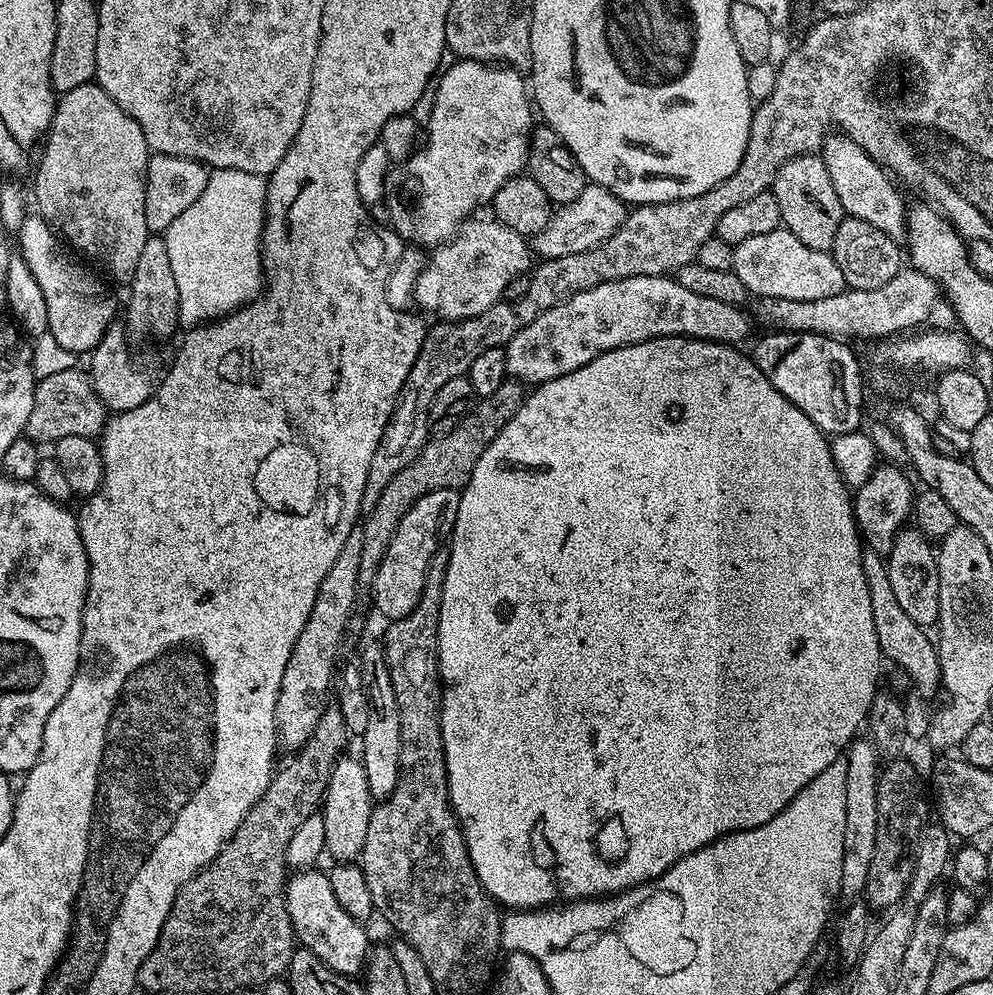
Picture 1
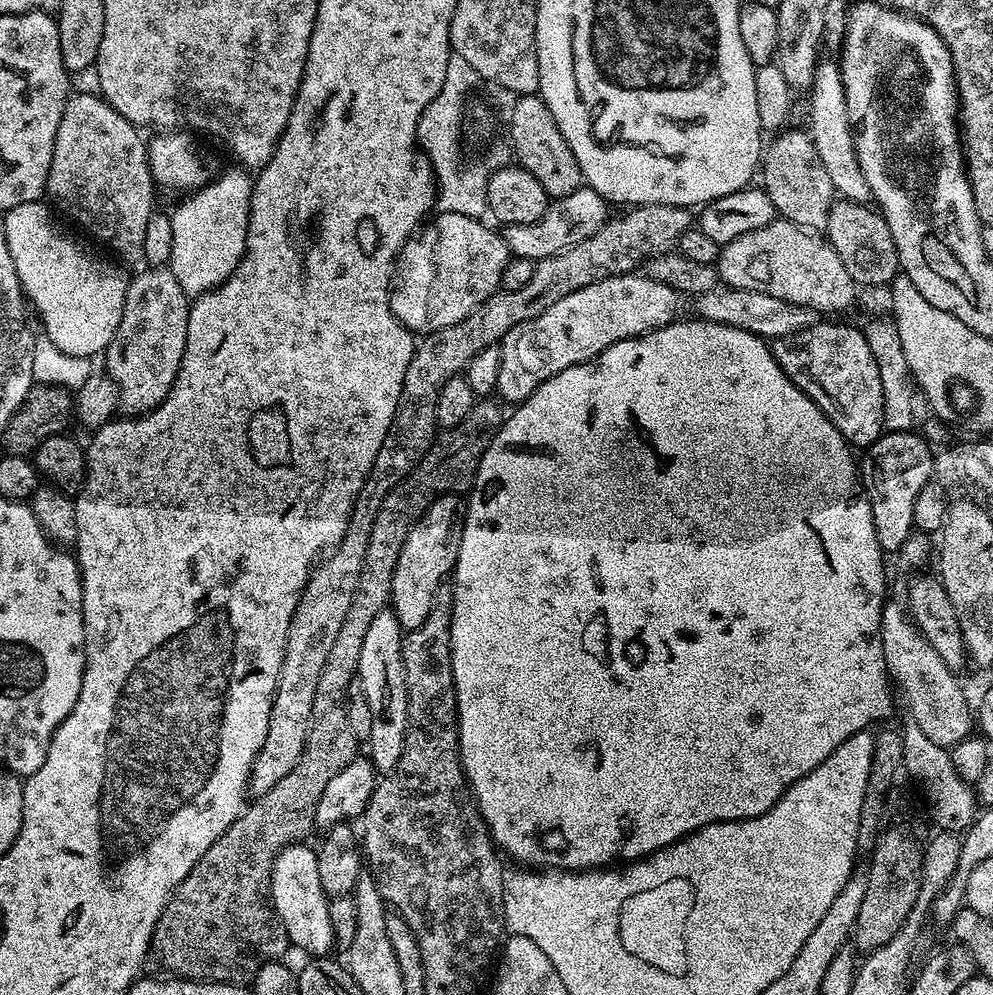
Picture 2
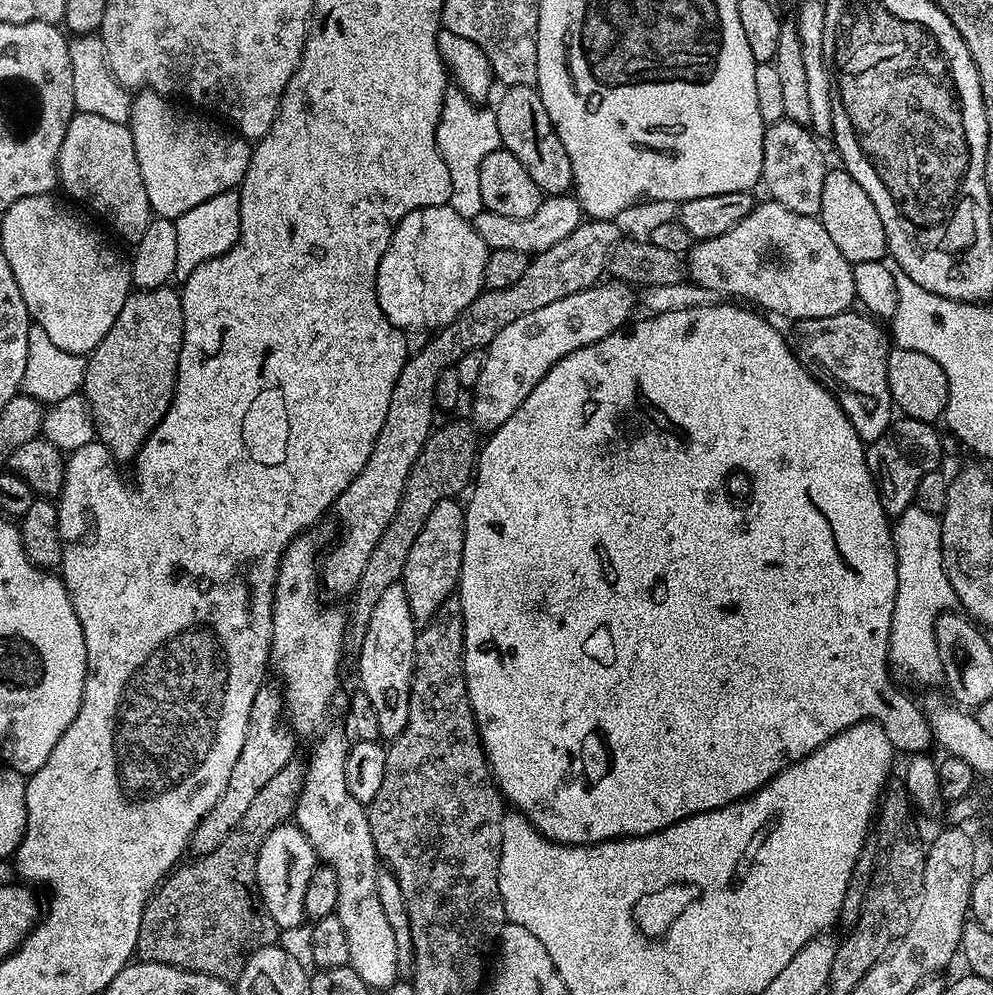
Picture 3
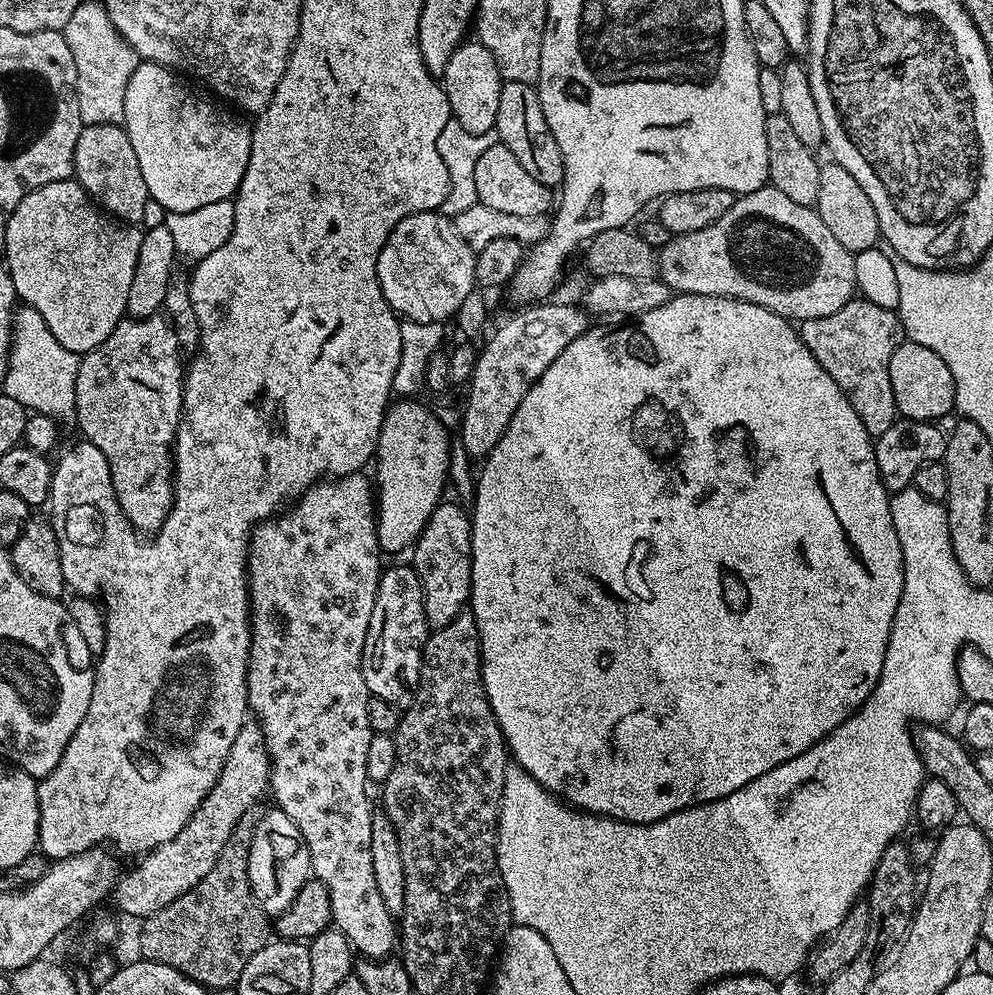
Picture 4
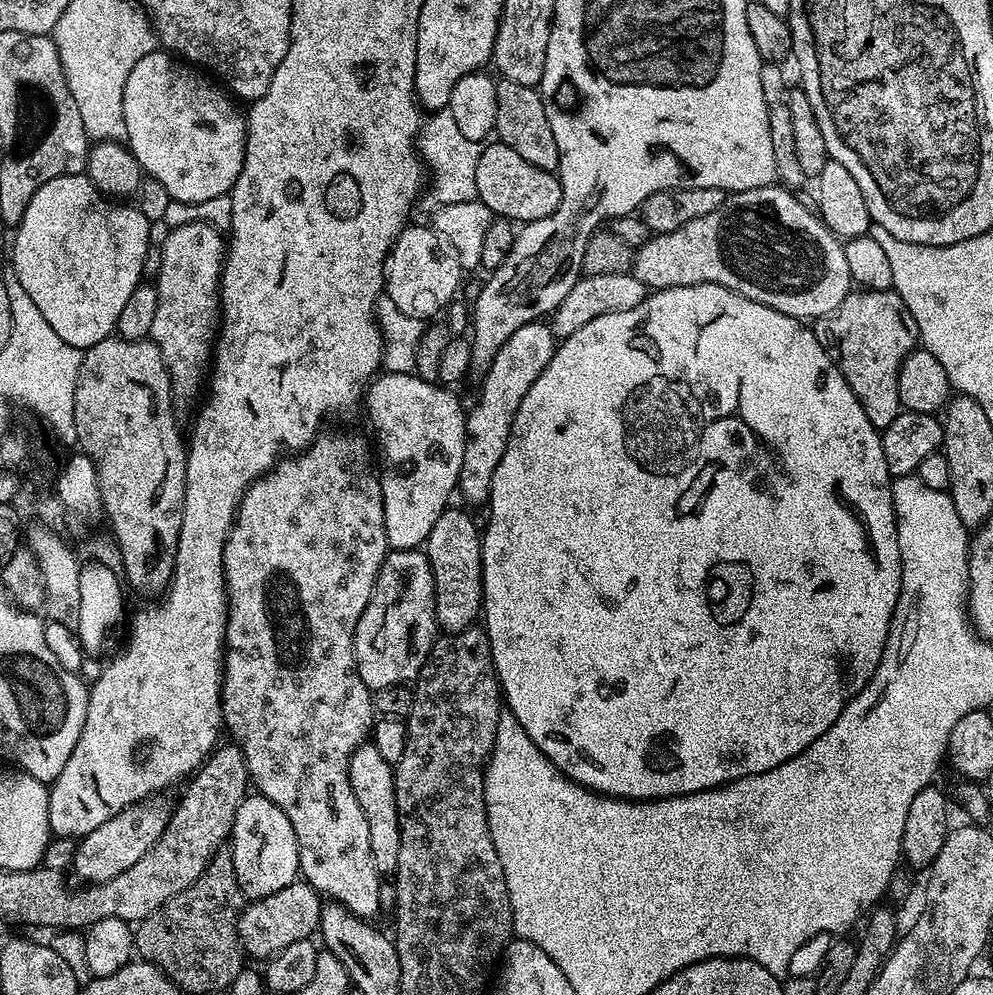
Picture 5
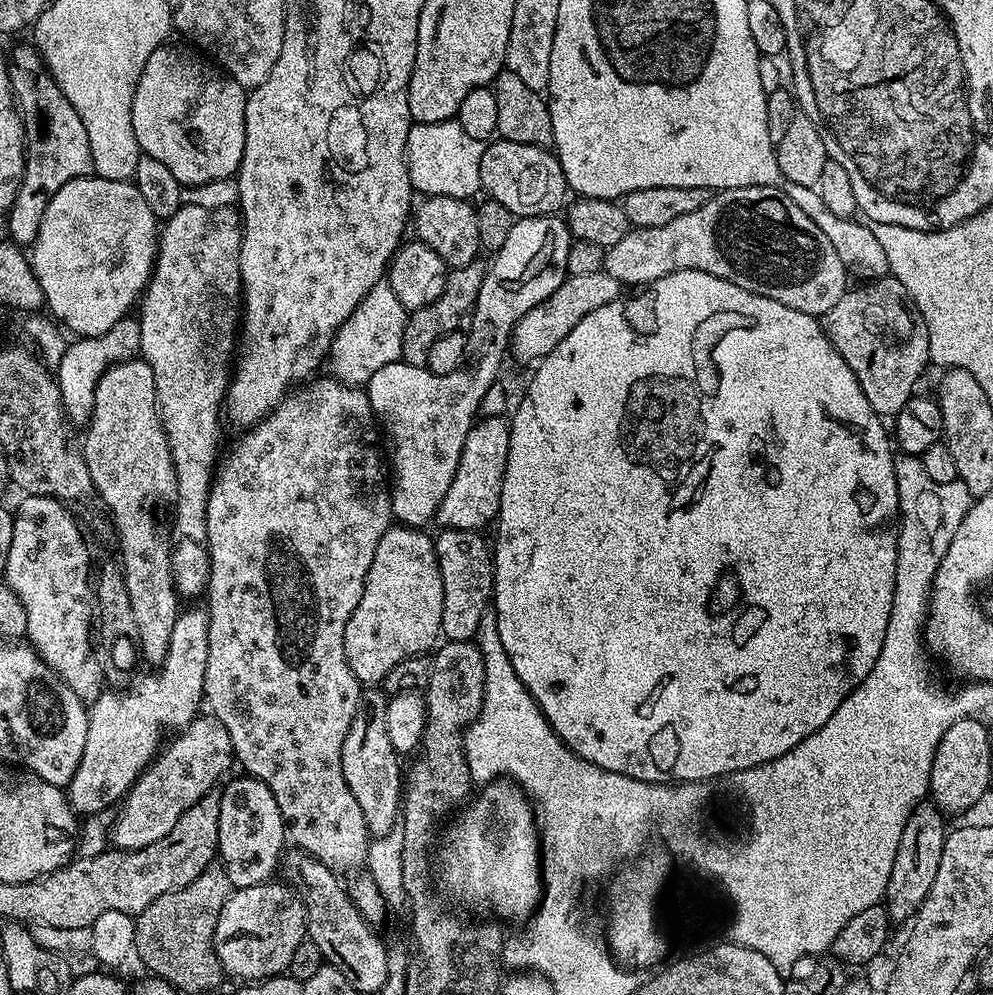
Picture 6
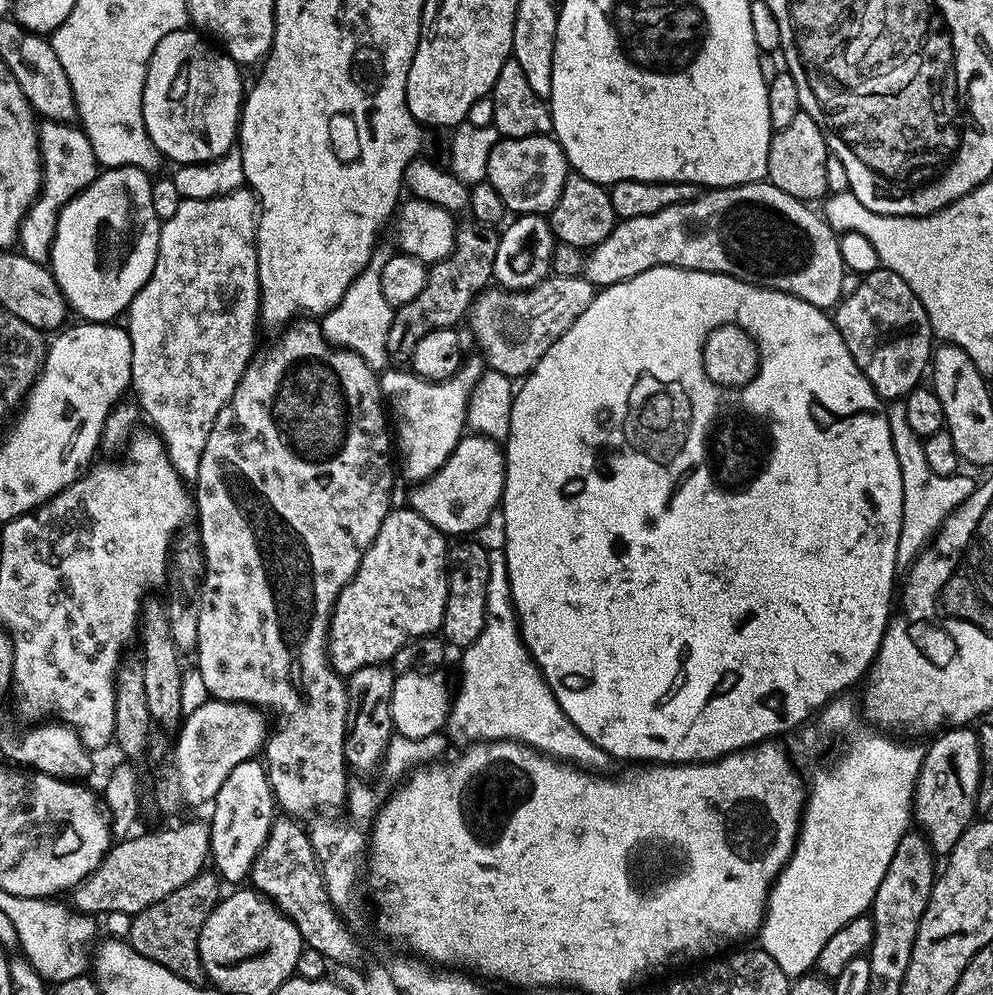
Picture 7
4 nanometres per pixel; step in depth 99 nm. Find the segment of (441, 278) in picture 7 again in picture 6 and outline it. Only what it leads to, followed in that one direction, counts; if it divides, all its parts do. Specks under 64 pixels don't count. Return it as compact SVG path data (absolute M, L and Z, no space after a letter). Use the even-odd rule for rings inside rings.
M480 262L468 264L465 268L453 268L444 277L444 289L434 302L421 308L414 308L408 312L408 321L405 324L405 334L402 336L402 350L400 359L410 366L427 368L430 358L430 348L442 334L461 331L466 317L476 305L478 290L484 281L485 265Z

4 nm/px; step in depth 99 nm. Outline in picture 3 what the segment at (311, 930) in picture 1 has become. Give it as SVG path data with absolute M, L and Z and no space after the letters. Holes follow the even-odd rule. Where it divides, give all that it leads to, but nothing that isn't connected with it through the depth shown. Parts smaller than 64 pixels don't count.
M289 822L279 824L262 842L262 850L258 854L258 870L256 871L256 881L260 887L260 898L263 900L270 918L274 918L277 929L296 928L300 923L305 923L304 899L306 898L306 886L310 882L310 874L318 866L318 857L312 848L312 844L306 838L306 834L301 828L297 828L295 823Z

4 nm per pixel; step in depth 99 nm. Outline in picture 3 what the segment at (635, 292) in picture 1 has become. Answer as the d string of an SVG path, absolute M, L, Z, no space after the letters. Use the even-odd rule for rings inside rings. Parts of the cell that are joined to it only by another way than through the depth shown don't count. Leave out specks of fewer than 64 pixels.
M611 282L612 284L597 283L595 286L582 290L578 294L570 294L566 298L558 298L558 302L550 302L550 306L542 306L538 310L530 310L530 314L522 314L522 318L514 318L505 328L488 343L484 352L482 374L478 377L475 388L471 389L472 416L470 420L481 433L491 434L496 431L522 402L542 382L545 374L554 367L566 354L574 350L582 350L582 346L590 346L602 338L606 338L612 332L618 332L633 319L632 307L638 304L631 287L623 282Z

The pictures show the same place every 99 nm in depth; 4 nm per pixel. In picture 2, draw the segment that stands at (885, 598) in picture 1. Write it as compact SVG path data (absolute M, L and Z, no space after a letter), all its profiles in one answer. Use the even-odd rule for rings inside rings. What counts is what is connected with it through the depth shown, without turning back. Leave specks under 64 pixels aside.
M889 599L885 603L882 610L880 633L882 634L882 654L886 658L888 675L898 688L900 686L906 696L906 710L915 718L924 735L934 744L945 748L951 748L962 738L968 736L974 728L974 716L973 713L972 716L970 714L964 692L958 682L959 677L950 666L946 666L946 662L942 662L942 654L938 654L938 650L934 650L934 646L930 646L930 642L916 627L911 615L901 601L899 604L898 601Z

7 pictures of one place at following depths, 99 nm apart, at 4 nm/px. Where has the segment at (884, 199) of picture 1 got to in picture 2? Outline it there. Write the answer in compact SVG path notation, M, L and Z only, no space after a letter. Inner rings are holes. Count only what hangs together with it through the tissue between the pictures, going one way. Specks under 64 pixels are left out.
M824 59L817 63L812 87L807 96L809 124L806 125L806 131L814 142L814 150L818 150L818 158L822 158L822 166L826 166L826 174L830 174L833 189L847 200L868 204L872 200L872 191L870 186L866 186L866 178L862 178L862 166L858 166L852 127L846 114L846 96L839 63L832 61L831 64Z

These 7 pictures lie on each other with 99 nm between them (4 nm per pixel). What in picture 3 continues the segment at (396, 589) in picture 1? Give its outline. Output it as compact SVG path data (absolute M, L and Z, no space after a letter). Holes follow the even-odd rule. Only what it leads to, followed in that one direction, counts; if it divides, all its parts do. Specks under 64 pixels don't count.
M456 498L438 502L438 506L430 510L418 538L414 538L414 546L410 546L410 558L406 558L402 583L406 602L410 602L410 614L418 626L430 623L438 606L457 591L464 545L465 505L460 502Z

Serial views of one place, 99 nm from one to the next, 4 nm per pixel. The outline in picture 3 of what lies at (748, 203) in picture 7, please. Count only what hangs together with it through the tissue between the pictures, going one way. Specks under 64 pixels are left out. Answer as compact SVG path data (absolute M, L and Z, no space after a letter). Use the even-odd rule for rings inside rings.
M771 198L765 201L753 206L726 234L693 243L686 253L691 283L714 290L717 297L735 298L765 313L773 312L768 313L773 317L785 316L788 322L849 311L856 300L853 265L842 258L819 219L794 214Z

